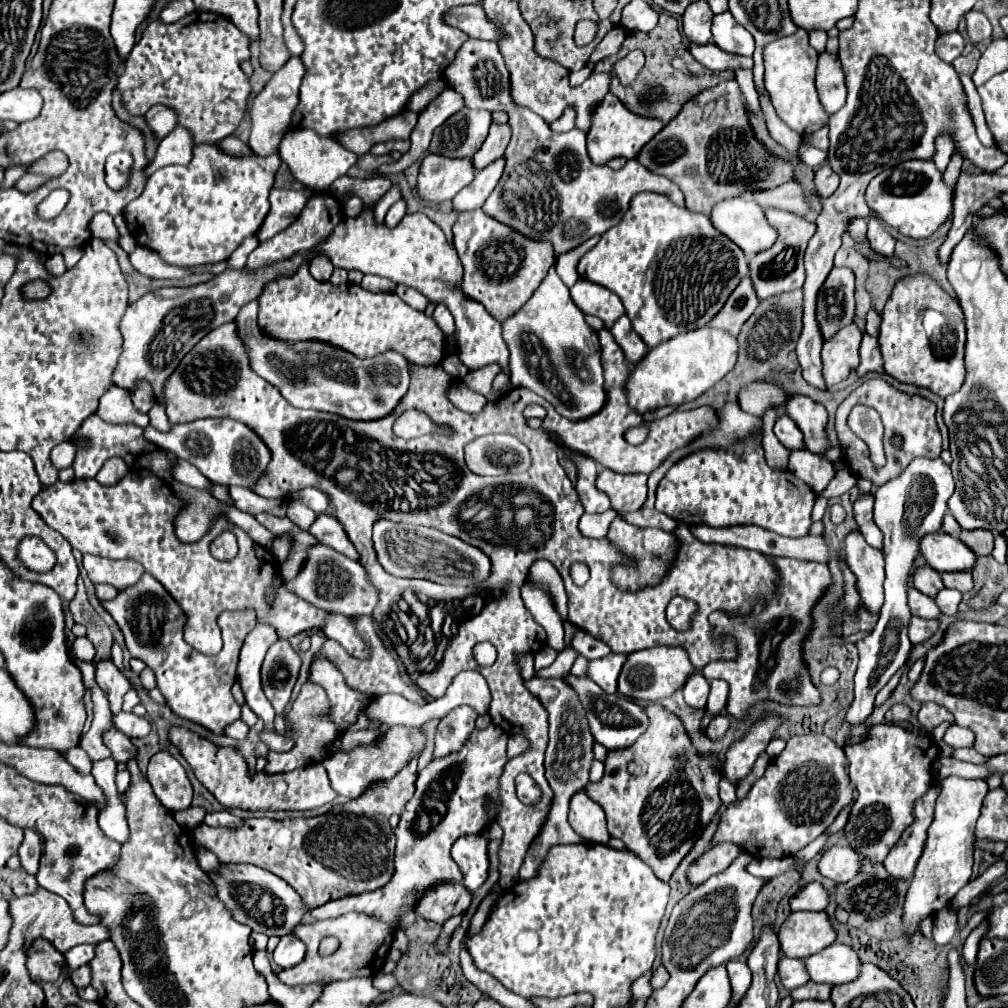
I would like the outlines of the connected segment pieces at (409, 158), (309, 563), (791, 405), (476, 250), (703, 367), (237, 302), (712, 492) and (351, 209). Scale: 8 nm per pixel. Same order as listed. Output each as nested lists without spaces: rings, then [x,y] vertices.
[[[444,90],[438,98],[434,98],[418,116],[418,124],[410,136],[412,148],[408,154],[404,154],[396,164],[384,164],[380,166],[380,172],[402,172],[416,160],[426,156],[432,132],[442,126],[452,114],[456,114],[464,106],[464,100],[458,92],[454,90]]]
[[[324,544],[308,546],[306,554],[308,556],[300,574],[294,580],[284,582],[284,588],[288,588],[288,592],[300,596],[302,600],[308,600],[308,604],[314,604],[314,608],[320,608],[324,612],[342,612],[344,616],[372,614],[376,606],[376,590],[366,580],[366,572],[358,562]]]
[[[790,394],[784,408],[786,408],[788,416],[796,422],[796,426],[802,430],[806,448],[810,452],[818,454],[828,448],[826,434],[824,434],[828,412],[824,406],[816,404],[814,400],[810,400],[804,394]]]
[[[482,210],[462,212],[452,230],[454,248],[464,266],[462,290],[466,296],[484,304],[496,320],[504,320],[512,312],[520,310],[554,264],[552,244],[528,240],[512,228],[486,216]]]
[[[698,328],[696,332],[684,332],[650,348],[644,360],[636,364],[626,380],[626,398],[632,410],[638,414],[652,412],[662,406],[680,406],[684,402],[692,402],[702,392],[712,388],[718,380],[722,380],[736,362],[736,338],[712,328]]]
[[[294,256],[286,262],[274,264],[272,268],[264,268],[258,272],[248,272],[242,268],[240,272],[226,270],[212,280],[188,288],[158,288],[154,292],[144,294],[138,302],[126,308],[126,314],[120,322],[120,332],[124,338],[120,360],[114,368],[112,382],[126,390],[132,390],[136,380],[148,380],[154,386],[156,398],[162,396],[162,386],[166,378],[176,370],[180,360],[186,356],[188,350],[194,348],[210,330],[232,322],[238,310],[254,300],[262,286],[276,276],[292,276],[302,260],[308,256]]]
[[[762,436],[758,440],[736,444],[728,450],[702,450],[694,452],[680,462],[676,462],[666,476],[660,480],[656,490],[656,510],[664,512],[666,516],[684,522],[688,526],[694,524],[708,524],[708,526],[736,526],[736,524],[754,524],[760,528],[766,528],[770,532],[776,532],[780,536],[806,536],[808,528],[812,524],[810,512],[814,506],[816,494],[814,490],[798,480],[792,472],[772,470],[762,452]]]
[[[357,196],[351,197],[345,204],[345,217],[346,218],[355,218],[363,210],[362,200]]]

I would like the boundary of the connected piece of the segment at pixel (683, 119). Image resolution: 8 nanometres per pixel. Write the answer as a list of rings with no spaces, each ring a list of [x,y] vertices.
[[[726,80],[714,88],[708,88],[688,100],[680,114],[670,120],[642,150],[640,156],[636,156],[640,164],[644,164],[648,170],[666,176],[674,184],[680,186],[686,198],[686,208],[692,212],[710,214],[712,206],[724,198],[740,196],[748,190],[766,190],[780,186],[792,178],[792,162],[782,162],[778,158],[772,158],[770,152],[754,138],[752,128],[746,118],[746,108],[742,102],[742,92],[738,88],[736,80]]]

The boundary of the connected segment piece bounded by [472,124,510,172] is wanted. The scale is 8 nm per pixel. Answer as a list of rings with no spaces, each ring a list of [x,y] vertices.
[[[492,124],[488,138],[484,140],[482,148],[472,158],[474,164],[476,164],[476,172],[484,170],[488,164],[492,164],[492,160],[498,160],[504,154],[504,148],[506,148],[508,140],[510,140],[510,128],[508,128],[508,124],[504,124],[504,126]]]

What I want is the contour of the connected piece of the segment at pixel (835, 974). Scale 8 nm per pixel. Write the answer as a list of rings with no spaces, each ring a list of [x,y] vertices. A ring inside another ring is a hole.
[[[830,944],[828,948],[808,956],[804,960],[806,972],[812,982],[844,984],[858,976],[860,960],[858,954],[846,944]]]

